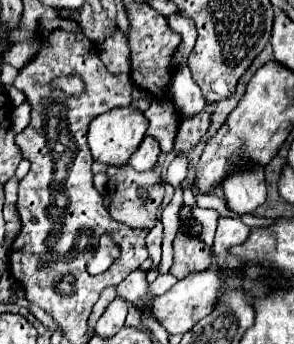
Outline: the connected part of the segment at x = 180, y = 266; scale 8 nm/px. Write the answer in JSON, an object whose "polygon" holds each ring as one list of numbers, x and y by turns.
{"polygon":[[182,206,180,208,180,232,174,240,174,264,170,268,170,274,184,278,190,272,200,272,210,266,210,248,200,240,200,236,192,236,188,228,194,224,192,208]]}

